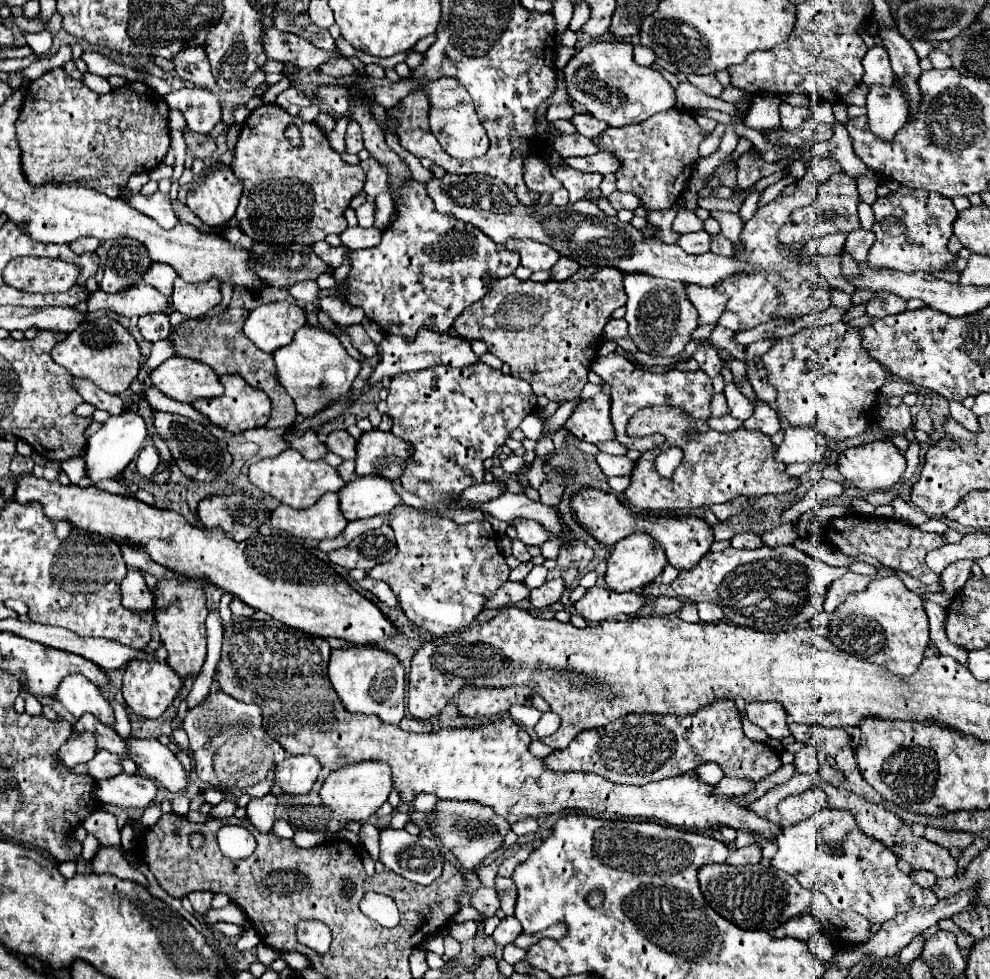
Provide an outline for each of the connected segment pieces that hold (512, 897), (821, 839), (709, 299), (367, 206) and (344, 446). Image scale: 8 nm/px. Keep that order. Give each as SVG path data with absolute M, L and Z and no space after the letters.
M496 878L496 892L500 898L500 910L506 916L514 914L514 904L516 904L516 886L512 878Z
M820 810L810 820L782 828L776 838L778 852L772 866L792 874L800 886L822 892L836 910L854 910L870 922L884 924L898 912L932 906L938 902L932 890L924 890L912 878L898 870L896 854L882 842L864 834L850 812Z
M688 284L688 298L700 314L698 318L700 326L716 324L728 304L726 296L722 296L716 288L702 288L696 284Z
M364 202L360 208L356 208L356 216L358 216L358 224L362 228L370 228L374 224L374 202Z
M334 430L328 434L326 446L330 452L342 456L344 460L354 460L356 458L356 440L346 432L346 430Z

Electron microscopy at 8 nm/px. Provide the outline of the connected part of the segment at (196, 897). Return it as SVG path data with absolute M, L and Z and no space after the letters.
M190 892L188 900L192 902L194 910L200 914L206 914L210 910L210 902L212 902L214 894L212 892Z

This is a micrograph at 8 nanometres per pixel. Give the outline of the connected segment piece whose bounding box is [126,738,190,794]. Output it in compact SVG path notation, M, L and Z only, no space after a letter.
M130 738L128 758L136 762L140 770L144 770L150 778L158 780L172 794L182 794L188 790L188 772L180 764L180 760L168 750L168 746L158 740L140 740Z

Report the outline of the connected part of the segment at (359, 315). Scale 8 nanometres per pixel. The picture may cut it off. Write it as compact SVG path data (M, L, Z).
M326 296L320 300L320 310L326 312L334 324L340 328L350 328L354 324L360 324L364 318L364 312L360 308L350 306L348 302L338 300L336 296Z

